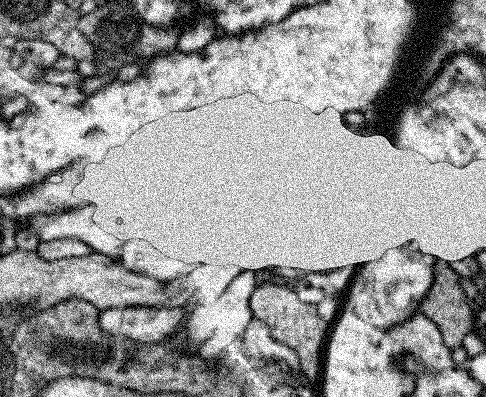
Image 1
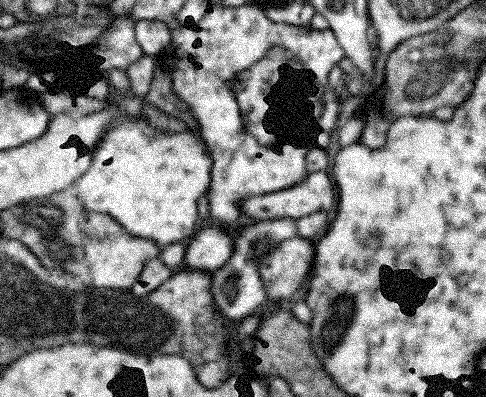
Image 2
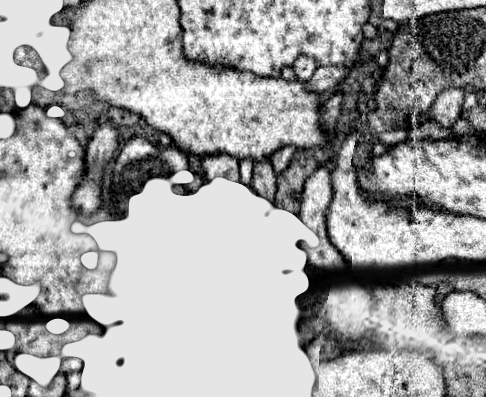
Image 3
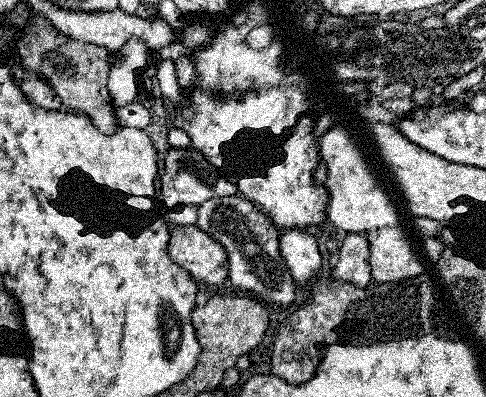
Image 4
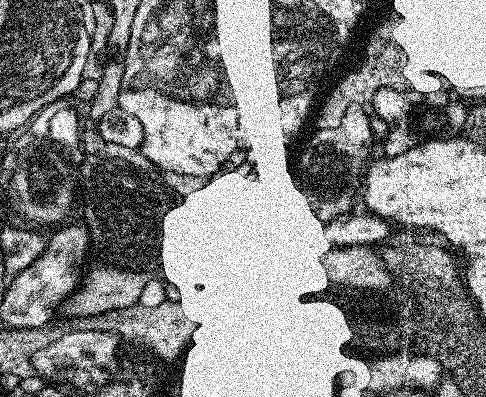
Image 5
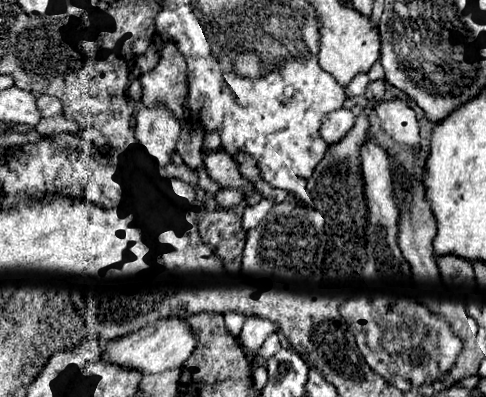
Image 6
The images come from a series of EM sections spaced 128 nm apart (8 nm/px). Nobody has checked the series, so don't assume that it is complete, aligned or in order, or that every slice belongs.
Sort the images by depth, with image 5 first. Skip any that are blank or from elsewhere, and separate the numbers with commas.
5, 6, 3, 1, 4, 2

